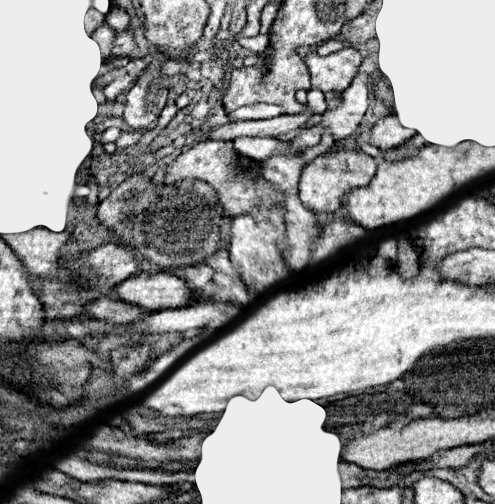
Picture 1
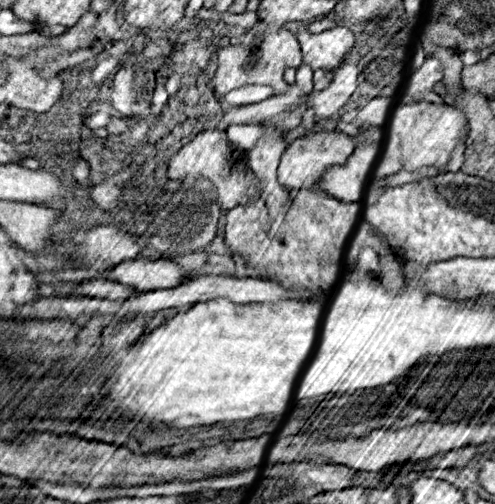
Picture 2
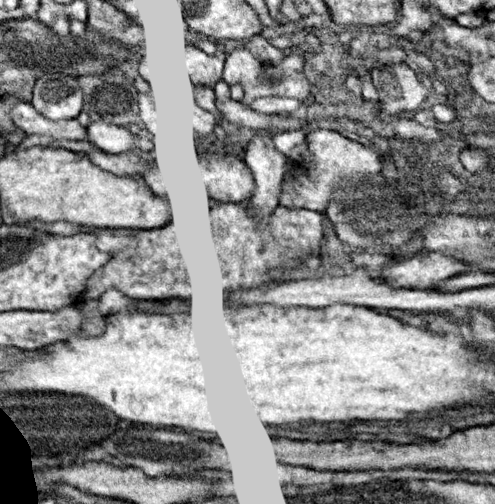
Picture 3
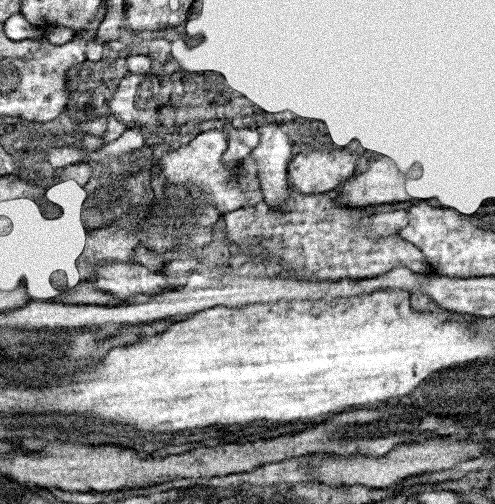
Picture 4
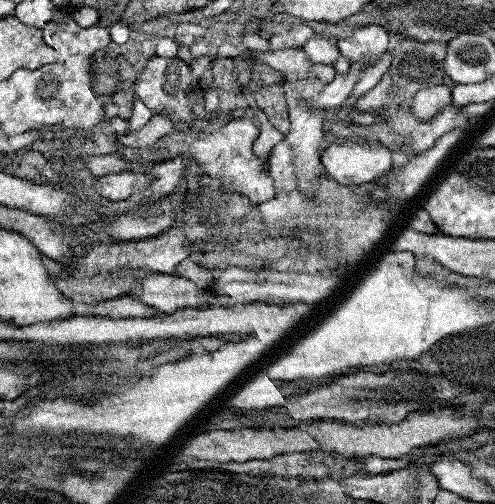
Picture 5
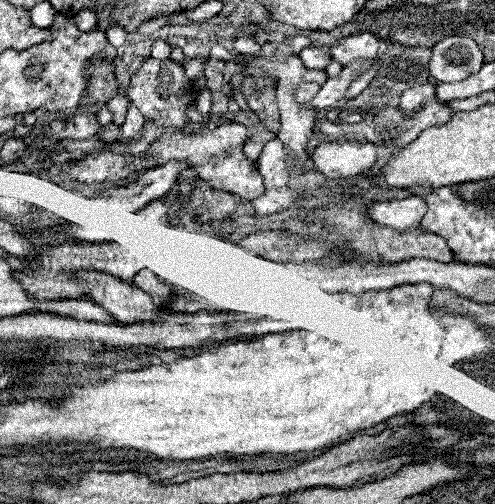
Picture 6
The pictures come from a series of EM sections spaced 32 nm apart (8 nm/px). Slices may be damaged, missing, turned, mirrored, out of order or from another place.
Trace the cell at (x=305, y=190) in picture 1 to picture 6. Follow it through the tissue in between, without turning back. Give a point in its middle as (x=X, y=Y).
(x=339, y=161)

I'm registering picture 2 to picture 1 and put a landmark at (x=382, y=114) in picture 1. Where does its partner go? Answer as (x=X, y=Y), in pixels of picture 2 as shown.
(x=370, y=96)

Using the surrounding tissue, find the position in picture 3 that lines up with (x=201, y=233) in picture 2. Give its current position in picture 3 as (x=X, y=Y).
(x=351, y=231)

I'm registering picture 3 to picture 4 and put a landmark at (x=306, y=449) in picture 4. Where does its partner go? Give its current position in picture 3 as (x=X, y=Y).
(x=221, y=465)

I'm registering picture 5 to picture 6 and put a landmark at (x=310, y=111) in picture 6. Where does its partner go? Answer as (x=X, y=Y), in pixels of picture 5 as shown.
(x=318, y=109)

